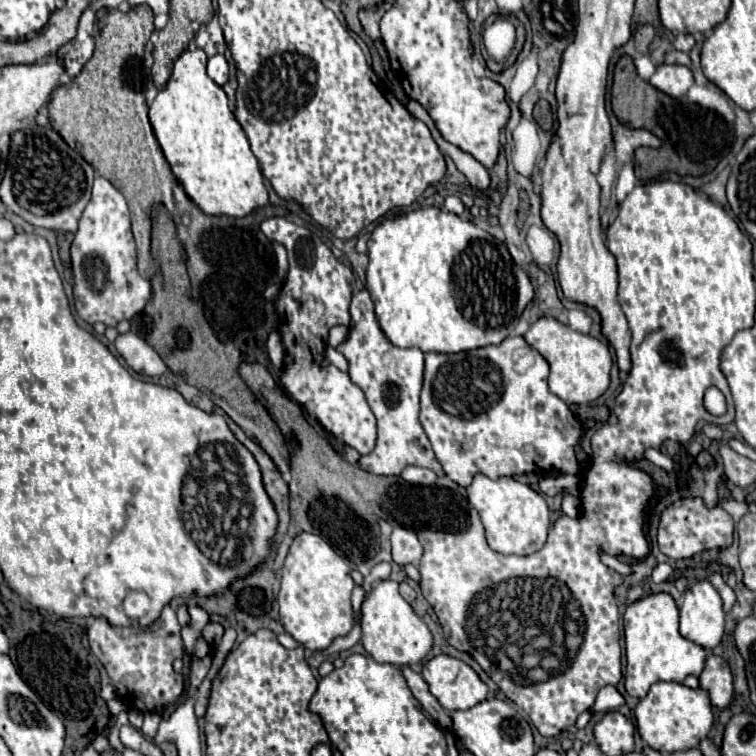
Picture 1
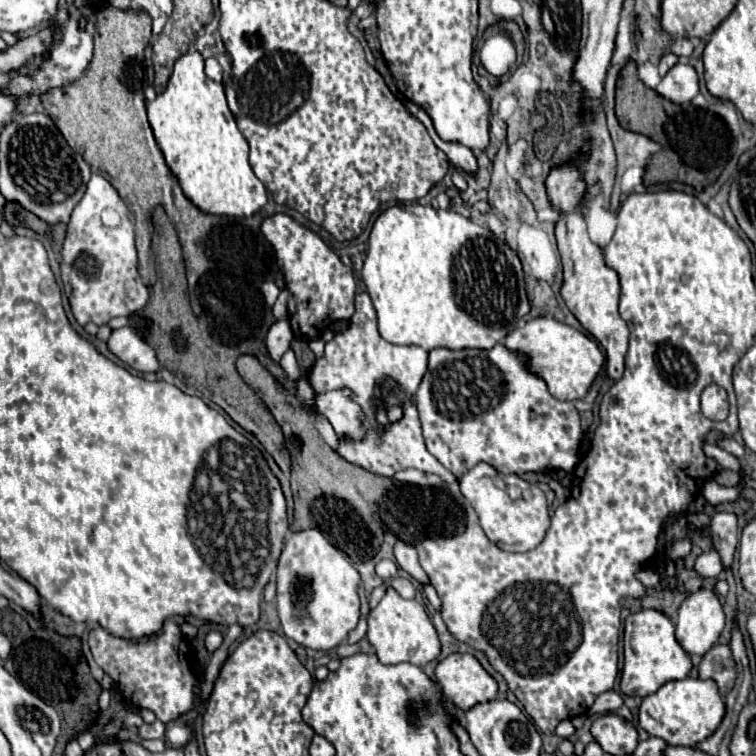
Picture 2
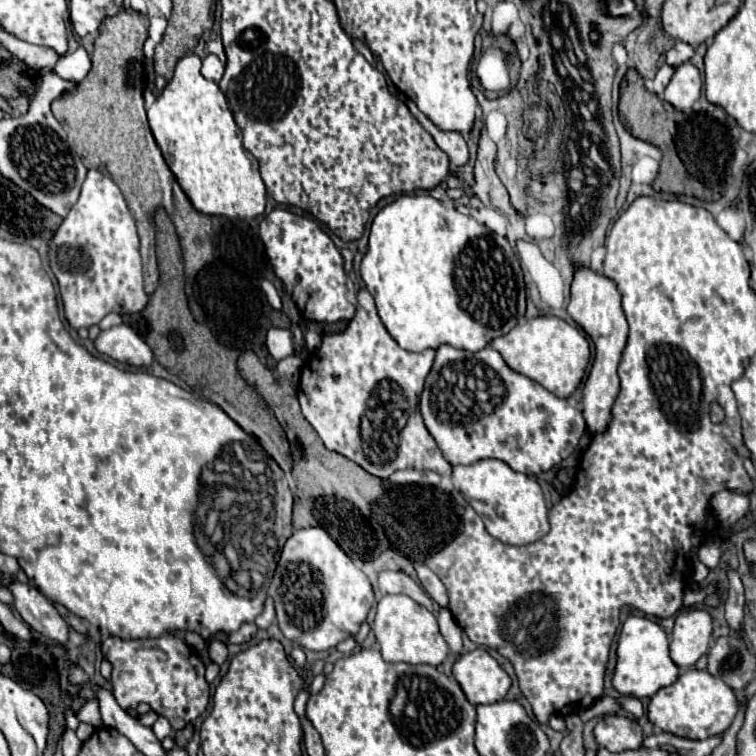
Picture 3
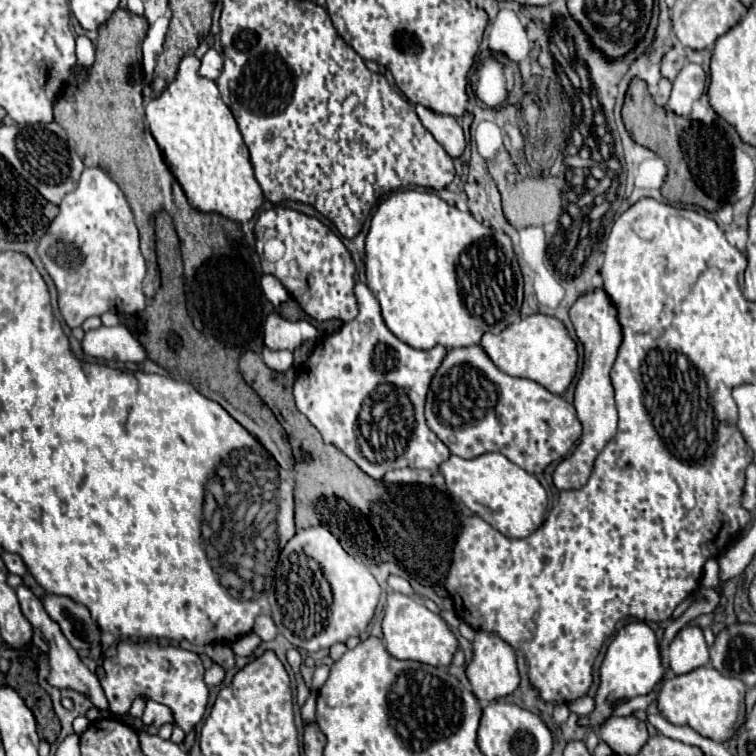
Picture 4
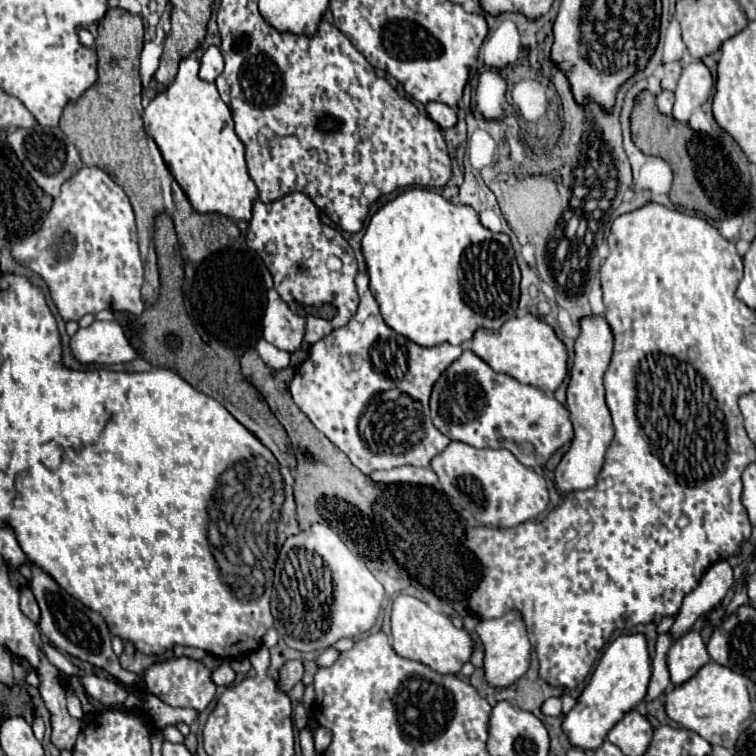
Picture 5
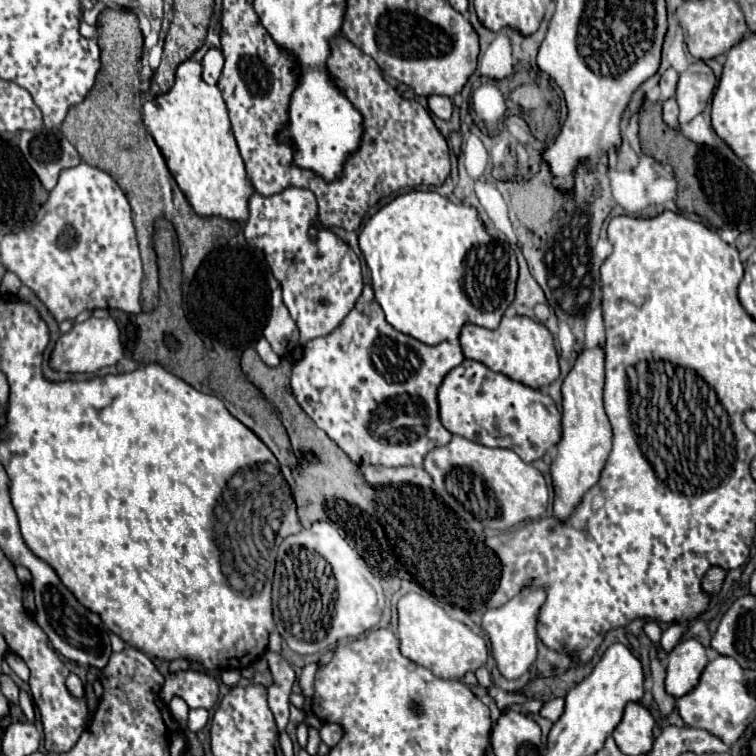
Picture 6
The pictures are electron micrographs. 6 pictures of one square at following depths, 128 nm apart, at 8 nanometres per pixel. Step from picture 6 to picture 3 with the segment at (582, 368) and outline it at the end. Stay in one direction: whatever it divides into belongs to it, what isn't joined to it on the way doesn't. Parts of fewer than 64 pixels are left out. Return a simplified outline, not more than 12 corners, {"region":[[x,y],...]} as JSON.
{"region":[[574,270],[568,314],[592,338],[584,386],[592,432],[608,426],[620,390],[628,324],[616,284]]}

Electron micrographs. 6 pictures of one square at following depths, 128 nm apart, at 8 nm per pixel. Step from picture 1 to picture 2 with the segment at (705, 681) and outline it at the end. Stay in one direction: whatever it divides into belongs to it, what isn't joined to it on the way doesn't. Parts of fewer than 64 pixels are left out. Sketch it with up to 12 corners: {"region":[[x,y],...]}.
{"region":[[716,644],[698,664],[702,680],[714,680],[720,696],[736,680],[730,646]]}

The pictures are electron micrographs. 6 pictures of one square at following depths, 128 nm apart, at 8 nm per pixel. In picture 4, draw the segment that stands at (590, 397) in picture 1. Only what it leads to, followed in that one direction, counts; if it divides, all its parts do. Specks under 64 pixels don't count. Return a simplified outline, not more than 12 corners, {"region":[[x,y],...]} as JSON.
{"region":[[526,316],[480,346],[502,372],[564,394],[576,342],[558,318]]}

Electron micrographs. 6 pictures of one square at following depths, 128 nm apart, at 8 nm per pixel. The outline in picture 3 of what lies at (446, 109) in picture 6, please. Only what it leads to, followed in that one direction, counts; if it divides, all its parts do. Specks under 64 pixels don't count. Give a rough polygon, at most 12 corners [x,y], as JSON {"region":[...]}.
{"region":[[406,106],[434,142],[448,154],[452,166],[468,162],[468,146],[462,134],[438,130],[416,108]]}

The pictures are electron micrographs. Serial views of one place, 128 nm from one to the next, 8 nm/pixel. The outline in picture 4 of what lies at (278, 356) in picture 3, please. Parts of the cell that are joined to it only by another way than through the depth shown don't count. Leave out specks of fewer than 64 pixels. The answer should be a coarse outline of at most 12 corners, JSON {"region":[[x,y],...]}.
{"region":[[270,314],[264,344],[270,350],[294,350],[319,332],[309,322],[288,322]]}

